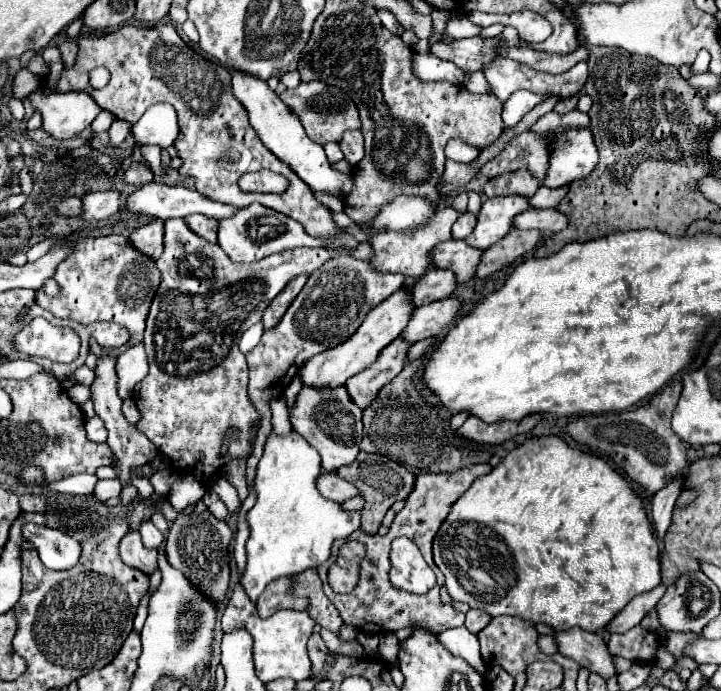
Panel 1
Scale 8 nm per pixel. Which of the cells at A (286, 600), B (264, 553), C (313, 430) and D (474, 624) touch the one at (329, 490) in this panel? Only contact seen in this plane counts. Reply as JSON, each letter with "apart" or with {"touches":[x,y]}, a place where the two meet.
{"A":"apart","B":{"touches":[321,494]},"C":{"touches":[329,472]},"D":"apart"}

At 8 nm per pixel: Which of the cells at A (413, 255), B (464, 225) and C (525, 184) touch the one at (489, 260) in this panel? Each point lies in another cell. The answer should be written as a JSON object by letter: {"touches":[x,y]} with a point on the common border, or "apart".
{"A":"apart","B":"apart","C":"apart"}

